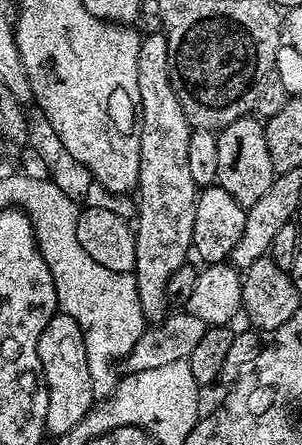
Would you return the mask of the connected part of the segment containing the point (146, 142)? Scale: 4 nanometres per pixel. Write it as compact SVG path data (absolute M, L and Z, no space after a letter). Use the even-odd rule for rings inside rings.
M162 31L144 35L137 60L139 87L139 225L134 225L136 258L133 275L143 319L159 322L168 315L165 286L169 274L188 263L192 251L193 218L197 185L189 174L189 138L193 131L185 110L173 90L169 46ZM188 252L188 256L187 256Z

